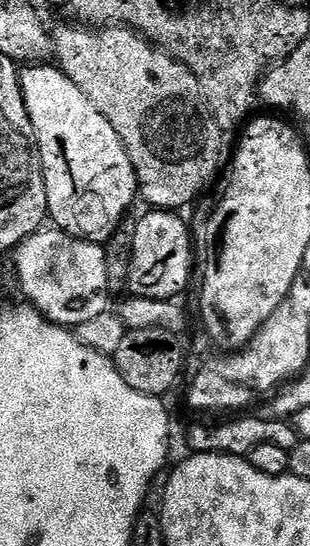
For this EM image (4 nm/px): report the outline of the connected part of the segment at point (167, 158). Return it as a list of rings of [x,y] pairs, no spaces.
[[[71,22],[66,23],[61,25],[59,29],[54,29],[53,32],[53,56],[56,61],[59,59],[57,61],[58,67],[75,83],[77,90],[81,90],[81,94],[85,94],[85,98],[89,98],[89,102],[93,102],[93,106],[97,106],[97,110],[101,110],[101,114],[105,114],[109,126],[113,126],[113,130],[117,130],[125,150],[129,154],[129,162],[133,162],[133,170],[137,174],[137,182],[139,183],[139,196],[142,199],[147,199],[151,203],[148,205],[155,210],[183,210],[179,208],[193,203],[202,194],[203,187],[218,174],[219,163],[223,160],[225,134],[217,126],[215,114],[207,105],[207,100],[203,96],[203,91],[197,82],[197,78],[179,60],[174,60],[163,49],[156,48],[151,41],[134,32],[132,28],[108,26],[94,29],[90,26],[76,26]]]

